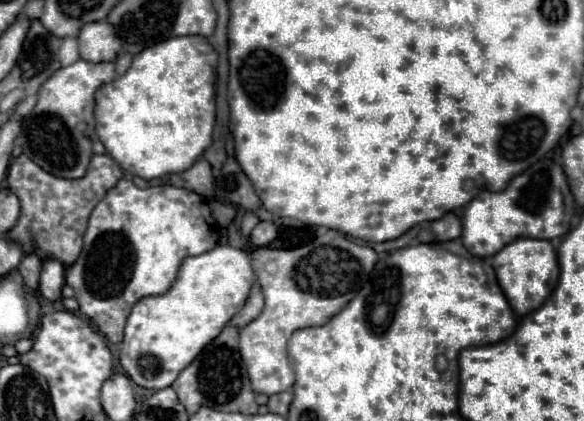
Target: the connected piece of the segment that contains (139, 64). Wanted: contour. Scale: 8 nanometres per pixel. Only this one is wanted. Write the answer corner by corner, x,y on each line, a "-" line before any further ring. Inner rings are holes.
171,37
133,57
125,75
97,91
95,131
107,153
131,175
147,181
189,169
211,145
215,125
215,67
217,53
205,37

